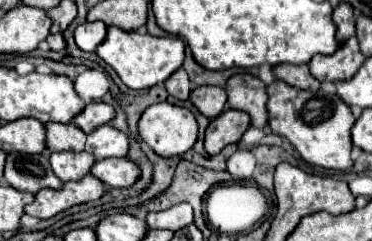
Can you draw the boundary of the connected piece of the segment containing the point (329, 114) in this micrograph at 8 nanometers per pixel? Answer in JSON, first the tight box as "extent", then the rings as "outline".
{"extent":[269,81,355,171],"outline":[[[273,81],[269,85],[269,127],[273,133],[289,139],[289,143],[297,149],[303,161],[325,167],[325,169],[339,169],[347,171],[353,167],[351,159],[351,127],[355,125],[355,117],[345,105],[339,95],[319,91],[297,91],[295,87]]]}

